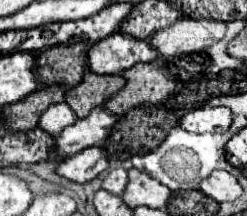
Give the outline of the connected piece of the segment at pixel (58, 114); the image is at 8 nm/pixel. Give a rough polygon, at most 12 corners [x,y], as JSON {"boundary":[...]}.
{"boundary":[[66,102],[42,112],[38,128],[58,134],[76,122]]}

